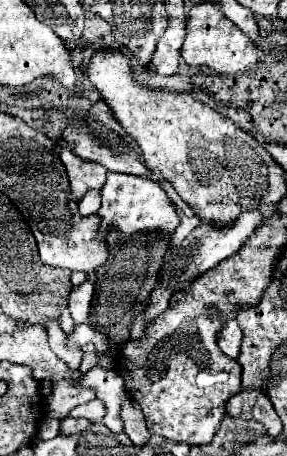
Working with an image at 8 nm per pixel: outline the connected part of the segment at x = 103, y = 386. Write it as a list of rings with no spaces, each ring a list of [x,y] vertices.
[[[95,366],[91,368],[83,380],[81,386],[85,388],[93,388],[97,392],[97,398],[105,404],[107,414],[103,418],[103,424],[107,428],[111,428],[113,432],[121,434],[123,432],[123,420],[121,420],[121,406],[127,400],[127,392],[125,392],[125,384],[123,378],[119,376],[117,370],[107,370],[103,366]]]

